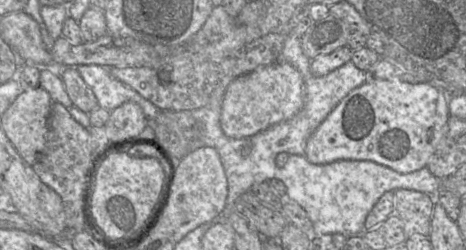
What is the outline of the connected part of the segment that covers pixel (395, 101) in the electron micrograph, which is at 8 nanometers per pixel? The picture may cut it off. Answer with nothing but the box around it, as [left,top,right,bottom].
[304,80,449,174]

